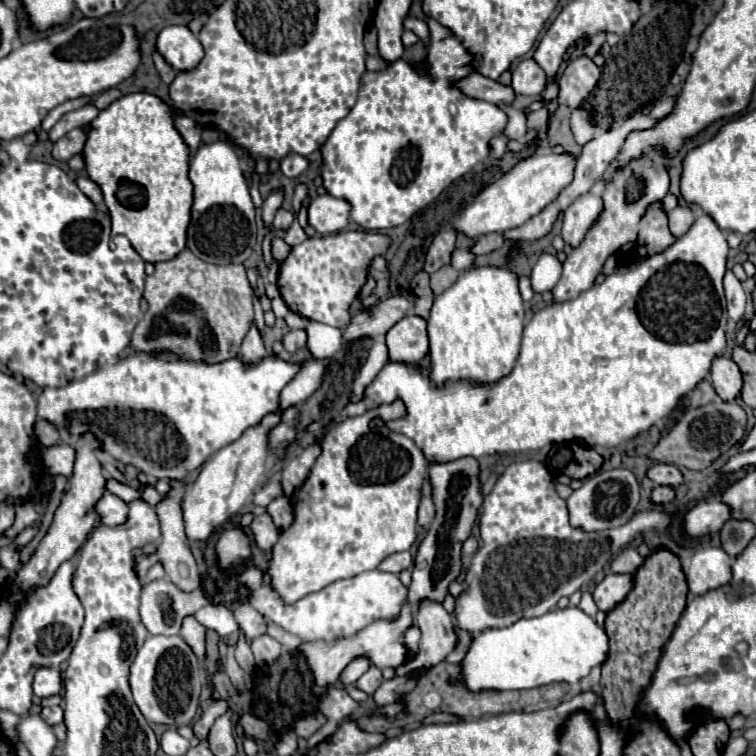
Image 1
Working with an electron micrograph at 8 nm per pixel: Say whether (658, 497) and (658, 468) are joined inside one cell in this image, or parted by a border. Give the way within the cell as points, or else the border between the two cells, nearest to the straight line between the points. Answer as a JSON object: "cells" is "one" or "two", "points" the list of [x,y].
{"cells":"two","points":[[653,485],[668,485],[678,489]]}

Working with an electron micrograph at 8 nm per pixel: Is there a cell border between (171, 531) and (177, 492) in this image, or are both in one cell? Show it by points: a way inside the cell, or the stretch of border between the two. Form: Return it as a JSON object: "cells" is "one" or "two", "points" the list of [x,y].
{"cells":"one","points":[[172,512]]}

